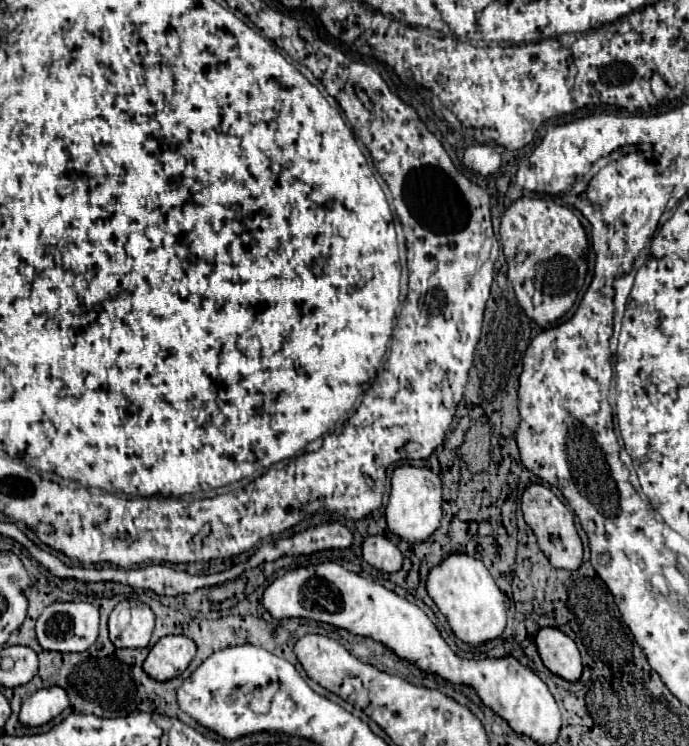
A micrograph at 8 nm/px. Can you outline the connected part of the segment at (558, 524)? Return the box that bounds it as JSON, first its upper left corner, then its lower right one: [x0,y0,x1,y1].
[521,483,583,569]

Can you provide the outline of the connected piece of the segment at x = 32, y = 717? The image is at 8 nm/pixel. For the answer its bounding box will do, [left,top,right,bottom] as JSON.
[19,687,69,727]

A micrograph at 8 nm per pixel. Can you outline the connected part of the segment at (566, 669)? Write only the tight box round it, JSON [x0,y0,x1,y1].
[535,627,581,681]

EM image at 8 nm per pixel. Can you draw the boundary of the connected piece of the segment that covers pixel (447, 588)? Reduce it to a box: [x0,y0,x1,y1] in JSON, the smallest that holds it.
[427,553,505,645]

